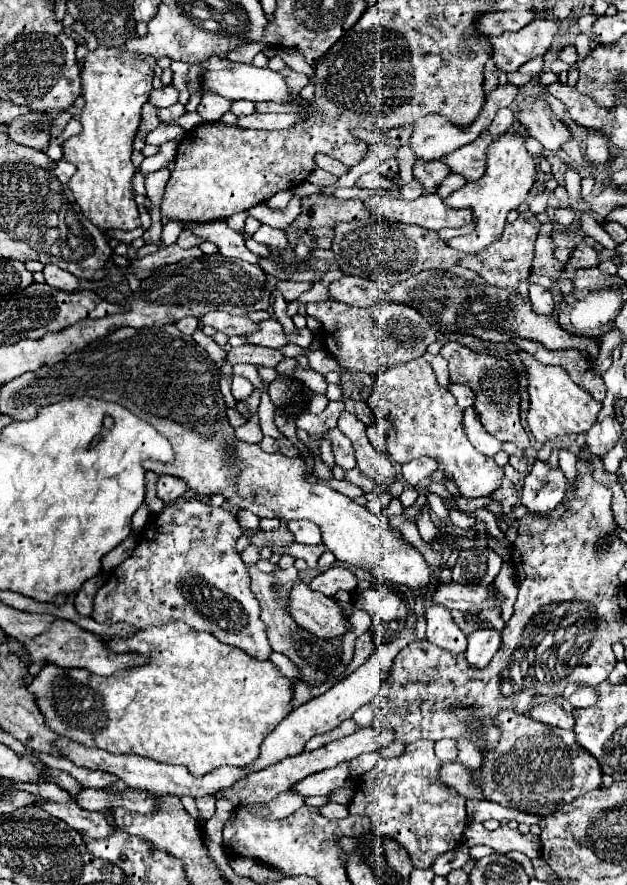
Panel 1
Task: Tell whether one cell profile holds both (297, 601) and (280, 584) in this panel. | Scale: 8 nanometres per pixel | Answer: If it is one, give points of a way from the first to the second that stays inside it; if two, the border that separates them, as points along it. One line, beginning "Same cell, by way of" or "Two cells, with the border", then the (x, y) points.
Two cells, with the border (299, 579), (294, 581), (287, 596), (287, 610), (290, 617), (300, 627), (307, 629), (316, 637), (330, 640)

